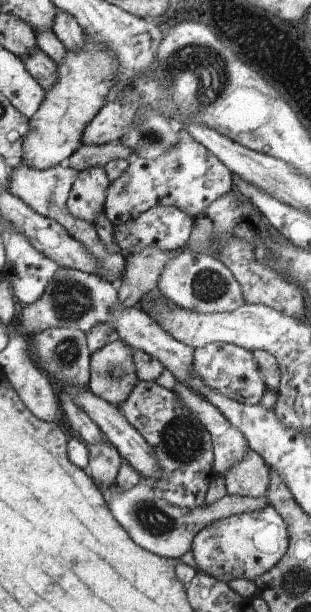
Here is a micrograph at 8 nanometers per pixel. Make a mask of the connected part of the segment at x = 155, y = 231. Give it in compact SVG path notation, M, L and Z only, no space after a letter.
M158 205L149 208L135 220L129 220L127 224L119 224L117 228L114 228L113 236L124 255L141 252L141 248L145 248L145 246L157 246L159 250L178 252L187 244L194 222L193 217L175 206Z

